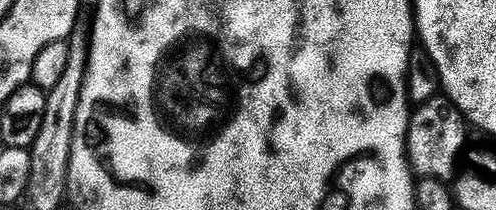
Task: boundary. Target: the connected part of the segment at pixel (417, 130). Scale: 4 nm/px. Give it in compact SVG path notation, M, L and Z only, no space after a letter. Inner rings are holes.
M438 94L431 102L420 105L410 115L409 130L405 133L409 167L418 177L426 180L452 181L457 159L465 148L465 128L467 129L465 117L444 95Z

